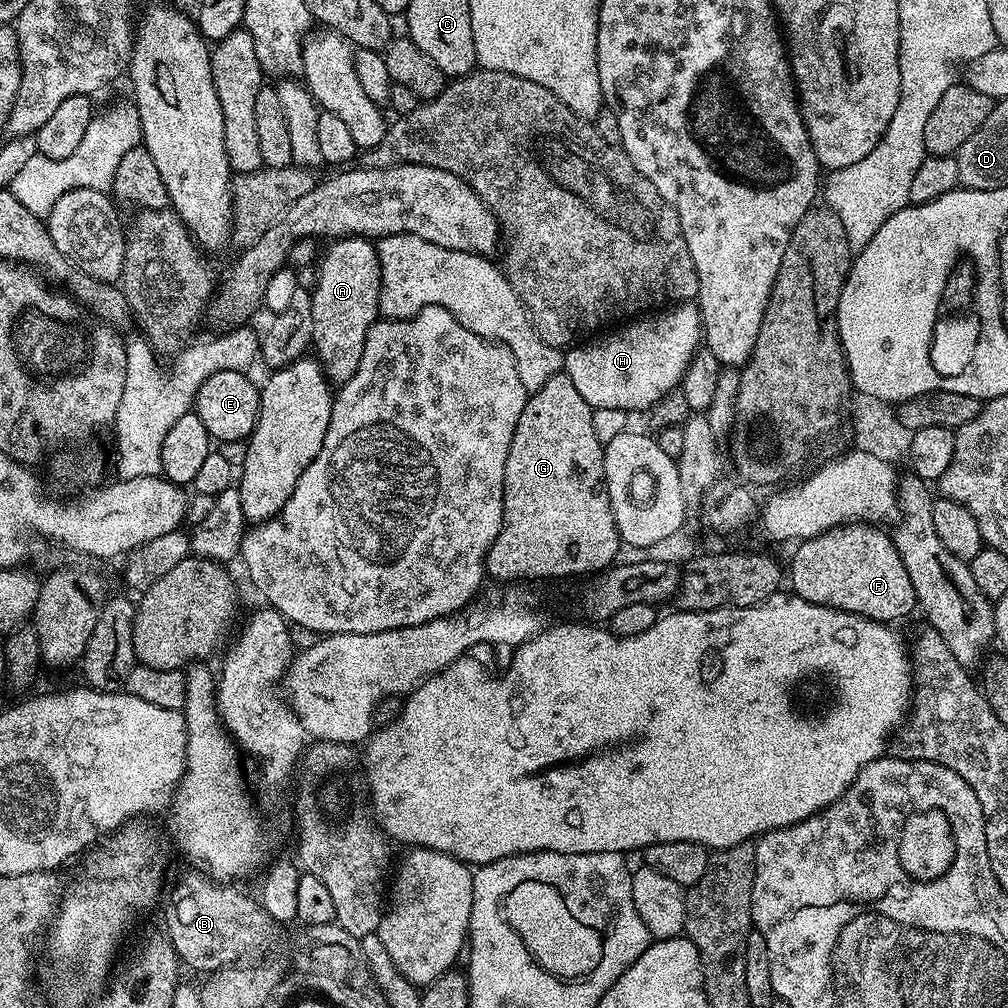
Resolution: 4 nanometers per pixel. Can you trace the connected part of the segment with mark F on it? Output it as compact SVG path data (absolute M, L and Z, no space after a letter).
M849 522L841 524L839 528L826 530L809 540L799 541L795 545L796 553L792 556L792 572L790 568L791 591L811 604L853 612L868 620L893 622L892 620L900 620L903 616L910 615L912 607L915 609L918 604L916 590L908 568L896 549L896 543L887 531L884 533L880 528L883 527L873 526L868 522Z

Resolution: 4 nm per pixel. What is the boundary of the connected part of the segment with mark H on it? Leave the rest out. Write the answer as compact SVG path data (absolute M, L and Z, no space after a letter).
M692 302L677 303L612 331L607 333L609 336L605 340L581 343L563 353L563 371L592 409L651 410L683 381L689 362L702 344L700 310Z

